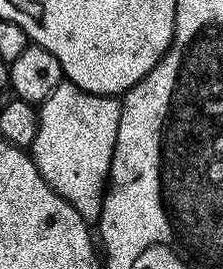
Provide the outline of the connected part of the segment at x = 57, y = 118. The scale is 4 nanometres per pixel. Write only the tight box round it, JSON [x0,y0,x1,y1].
[30,81,121,224]

